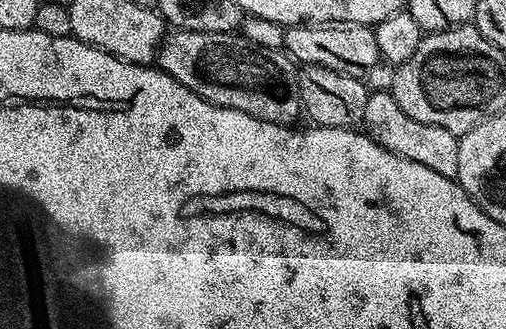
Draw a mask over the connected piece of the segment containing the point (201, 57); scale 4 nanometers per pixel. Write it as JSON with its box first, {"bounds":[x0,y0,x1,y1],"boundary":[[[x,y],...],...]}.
{"bounds":[157,29,299,124],"boundary":[[[179,29],[170,33],[174,34],[167,33],[157,47],[157,69],[163,70],[165,74],[172,76],[180,84],[184,84],[184,88],[196,92],[196,96],[200,96],[205,102],[211,102],[213,106],[248,112],[265,122],[290,124],[295,121],[294,117],[299,117],[299,103],[294,100],[289,102],[282,95],[282,78],[278,75],[277,64],[270,59],[273,57],[256,44],[243,38],[241,33],[221,34],[220,32],[192,32]]]}

